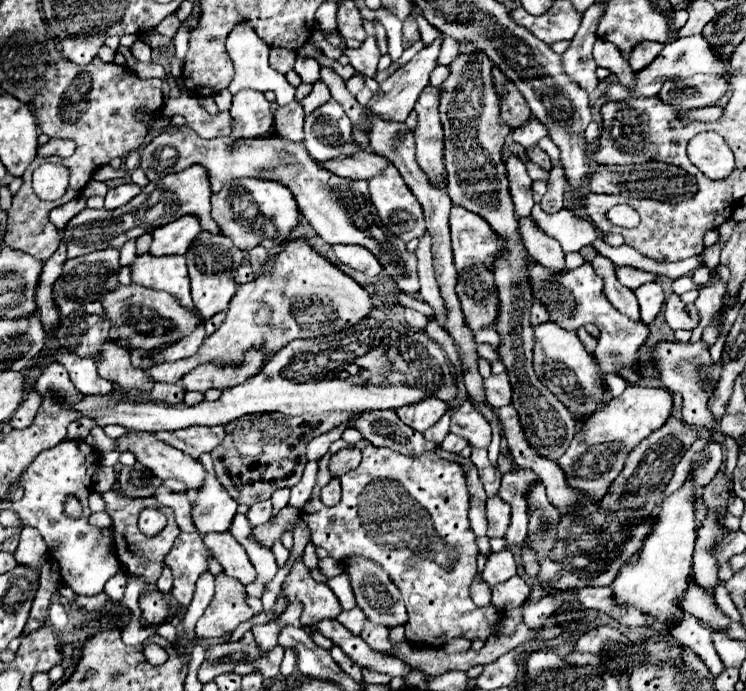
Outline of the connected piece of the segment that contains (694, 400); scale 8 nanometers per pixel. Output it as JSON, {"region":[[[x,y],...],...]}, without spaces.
{"region":[[[698,340],[696,344],[660,342],[654,348],[654,358],[656,358],[656,366],[658,366],[660,380],[664,382],[664,386],[674,394],[682,394],[682,398],[684,398],[684,408],[688,408],[688,412],[682,412],[684,422],[694,428],[716,432],[718,424],[712,416],[712,412],[708,410],[708,398],[712,396],[712,392],[716,388],[716,380],[720,378],[720,364],[710,362],[710,352],[708,352],[708,348],[704,348],[704,342],[702,340]]]}

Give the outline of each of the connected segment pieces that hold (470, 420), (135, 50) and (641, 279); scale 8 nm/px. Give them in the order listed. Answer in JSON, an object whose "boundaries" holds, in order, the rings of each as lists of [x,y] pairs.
{"boundaries":[[[[468,400],[464,402],[462,408],[454,410],[450,432],[470,440],[470,446],[474,446],[474,448],[486,448],[492,440],[490,424]]],[[[136,40],[132,46],[130,46],[130,52],[134,58],[138,58],[140,62],[150,62],[152,60],[152,48],[144,42],[144,40]]],[[[616,266],[616,278],[628,286],[628,288],[638,288],[646,282],[656,282],[658,276],[656,274],[650,274],[650,272],[642,272],[642,270],[636,270],[632,266]]]]}

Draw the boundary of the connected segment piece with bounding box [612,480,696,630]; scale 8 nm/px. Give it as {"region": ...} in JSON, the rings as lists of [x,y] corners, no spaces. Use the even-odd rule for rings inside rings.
{"region":[[[686,480],[680,490],[676,490],[670,498],[662,502],[662,506],[658,508],[656,524],[652,526],[652,534],[646,538],[640,556],[624,564],[620,576],[616,576],[612,584],[616,602],[636,606],[656,618],[654,630],[668,630],[668,624],[684,614],[674,600],[688,588],[688,576],[692,570],[692,554],[696,542],[696,520],[692,508],[694,492],[696,488],[692,480]]]}

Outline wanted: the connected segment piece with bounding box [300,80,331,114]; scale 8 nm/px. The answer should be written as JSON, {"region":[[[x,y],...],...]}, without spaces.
{"region":[[[318,80],[318,82],[312,86],[312,92],[310,92],[306,98],[300,100],[300,104],[302,104],[302,108],[304,108],[306,114],[312,114],[312,110],[316,110],[320,104],[328,102],[330,96],[328,86],[326,86],[322,80]]]}

